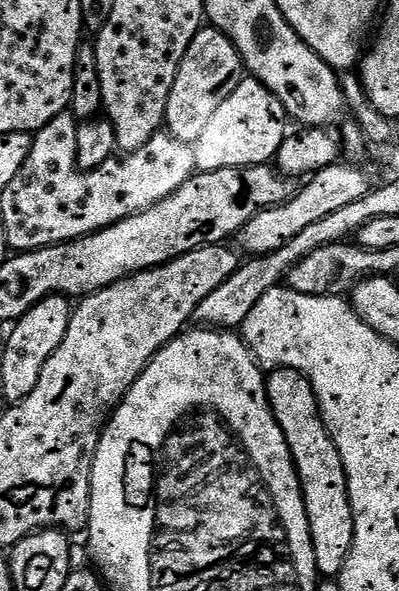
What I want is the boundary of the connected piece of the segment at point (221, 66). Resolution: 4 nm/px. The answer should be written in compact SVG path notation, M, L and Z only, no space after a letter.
M212 26L201 27L179 62L179 74L175 74L175 86L167 98L164 127L169 135L186 142L197 140L211 122L211 114L223 106L245 75L245 63L228 36Z

